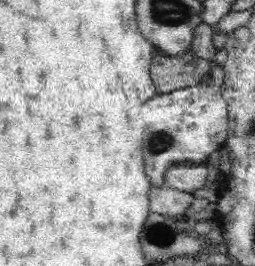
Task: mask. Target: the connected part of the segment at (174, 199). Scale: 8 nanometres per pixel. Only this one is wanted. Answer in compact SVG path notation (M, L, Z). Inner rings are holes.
M154 186L149 191L149 210L165 216L181 217L190 207L193 193L181 192L166 186Z

